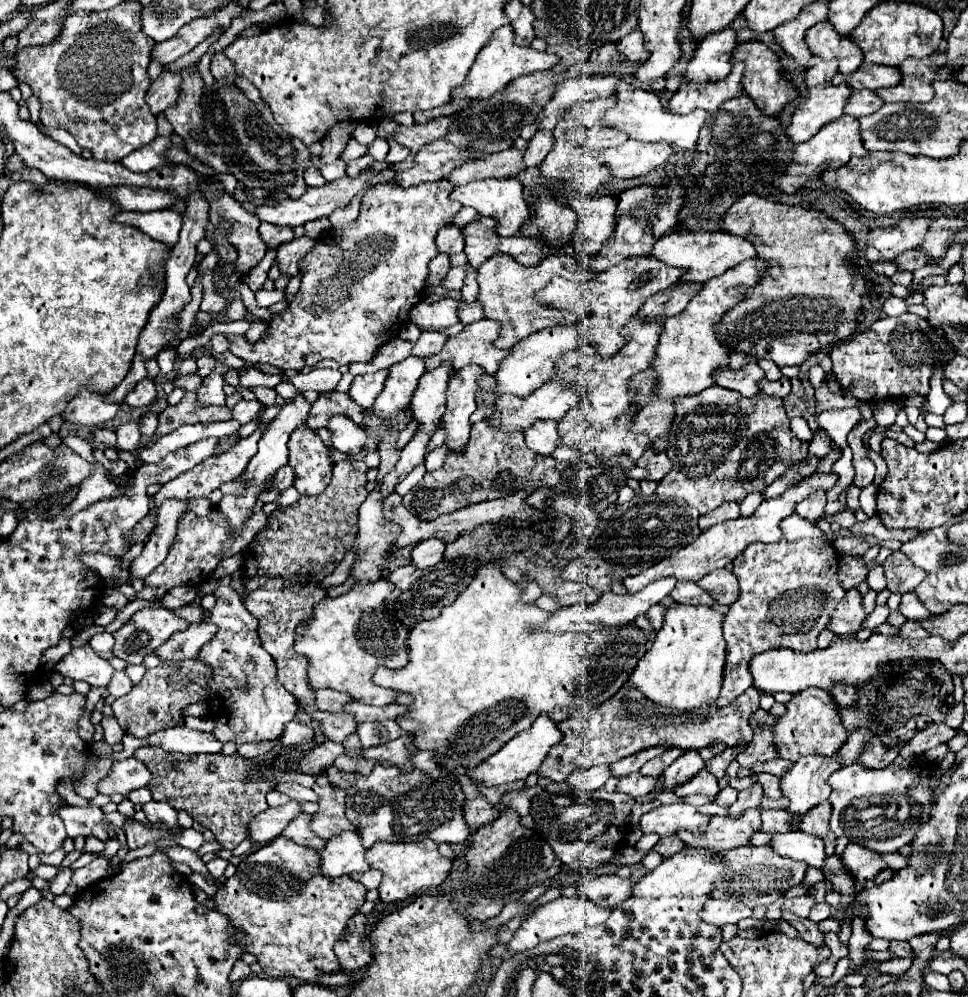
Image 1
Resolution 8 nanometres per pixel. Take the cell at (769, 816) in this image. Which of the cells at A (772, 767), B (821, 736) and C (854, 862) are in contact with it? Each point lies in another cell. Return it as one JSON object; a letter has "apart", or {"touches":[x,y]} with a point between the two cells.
{"A":"apart","B":"apart","C":"apart"}

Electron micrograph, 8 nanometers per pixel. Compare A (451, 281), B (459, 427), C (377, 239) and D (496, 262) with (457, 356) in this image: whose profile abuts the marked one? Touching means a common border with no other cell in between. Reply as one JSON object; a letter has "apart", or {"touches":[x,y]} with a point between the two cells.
{"A":"apart","B":{"touches":[472,363]},"C":"apart","D":{"touches":[499,333]}}

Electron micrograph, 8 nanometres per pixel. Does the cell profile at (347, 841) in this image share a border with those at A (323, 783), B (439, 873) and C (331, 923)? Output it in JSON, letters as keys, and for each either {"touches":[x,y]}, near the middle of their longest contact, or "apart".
{"A":{"touches":[341,833]},"B":{"touches":[367,859]},"C":{"touches":[324,872]}}

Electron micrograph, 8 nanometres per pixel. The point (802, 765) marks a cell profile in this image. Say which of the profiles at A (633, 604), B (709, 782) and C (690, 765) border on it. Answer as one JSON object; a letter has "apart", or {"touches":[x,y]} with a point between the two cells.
{"A":"apart","B":"apart","C":"apart"}

